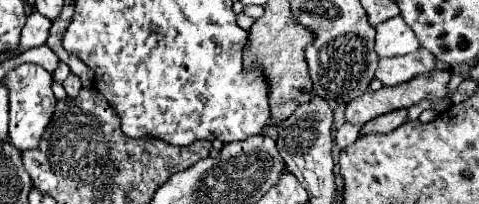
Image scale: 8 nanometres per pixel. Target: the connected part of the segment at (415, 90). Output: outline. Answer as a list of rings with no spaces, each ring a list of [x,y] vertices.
[[[435,70],[435,72],[427,72],[423,76],[415,76],[411,82],[403,82],[399,86],[383,86],[381,90],[367,90],[363,96],[347,102],[345,106],[345,120],[351,122],[351,124],[365,124],[381,114],[387,114],[391,110],[397,110],[397,108],[409,108],[413,104],[417,104],[419,100],[433,100],[433,110],[435,112],[443,112],[447,106],[443,102],[445,94],[447,94],[447,82],[449,82],[451,74],[445,72],[445,70]]]

